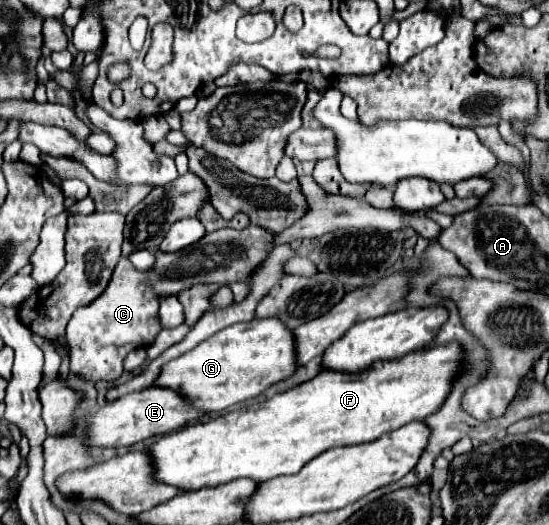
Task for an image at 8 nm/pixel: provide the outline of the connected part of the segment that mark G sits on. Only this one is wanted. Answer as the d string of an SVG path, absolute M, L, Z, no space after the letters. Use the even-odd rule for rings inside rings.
M271 317L237 323L215 333L193 351L169 361L155 385L181 391L189 395L193 407L219 413L235 403L259 397L267 387L293 375L299 369L295 349L295 335L281 319Z

